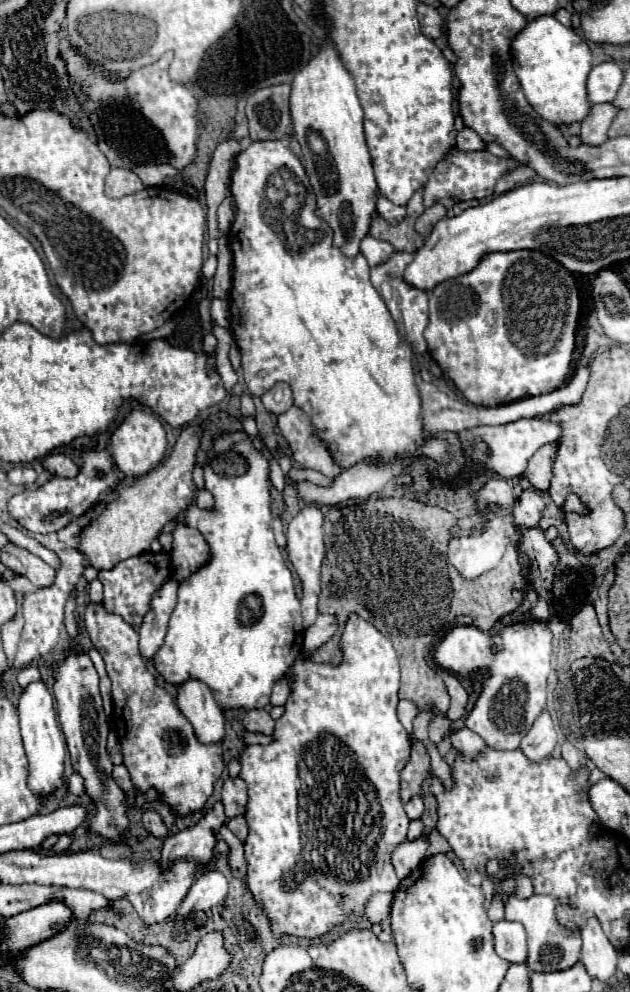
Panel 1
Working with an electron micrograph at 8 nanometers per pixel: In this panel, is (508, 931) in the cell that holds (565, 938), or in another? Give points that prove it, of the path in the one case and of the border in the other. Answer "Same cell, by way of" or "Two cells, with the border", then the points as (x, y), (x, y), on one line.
Two cells, with the border (504, 920), (519, 922), (520, 924), (523, 924), (523, 927), (526, 931), (526, 942), (528, 945), (528, 957), (526, 960), (526, 964)

